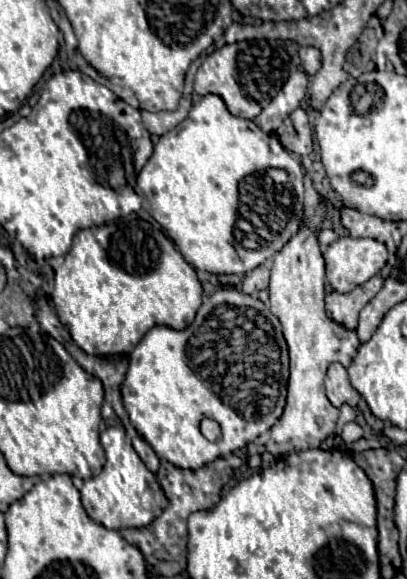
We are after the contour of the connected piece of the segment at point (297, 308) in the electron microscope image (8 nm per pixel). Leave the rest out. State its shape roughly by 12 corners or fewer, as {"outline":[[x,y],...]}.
{"outline":[[307,226],[275,254],[271,312],[291,358],[273,456],[317,448],[339,408],[331,362],[361,344],[325,314],[325,262]]}

